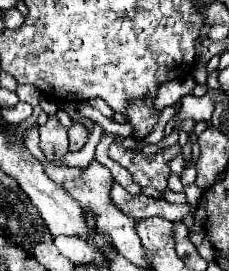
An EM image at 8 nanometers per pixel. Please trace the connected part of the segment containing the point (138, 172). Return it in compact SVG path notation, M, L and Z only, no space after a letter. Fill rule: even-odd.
M113 142L109 148L109 158L125 166L141 188L155 188L159 192L167 190L167 180L171 174L167 166L171 154L167 150L159 150L151 156L143 156L141 152L131 152L121 144Z

